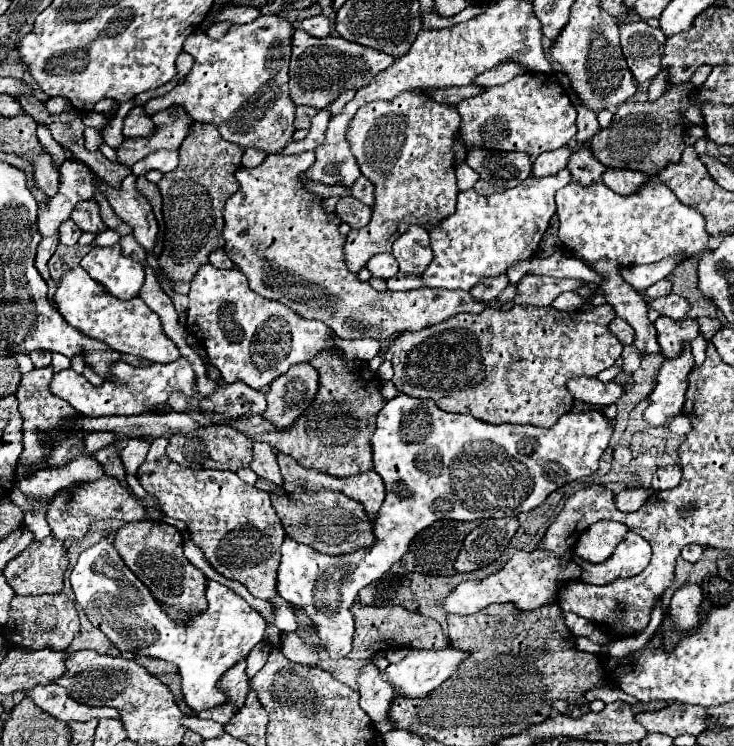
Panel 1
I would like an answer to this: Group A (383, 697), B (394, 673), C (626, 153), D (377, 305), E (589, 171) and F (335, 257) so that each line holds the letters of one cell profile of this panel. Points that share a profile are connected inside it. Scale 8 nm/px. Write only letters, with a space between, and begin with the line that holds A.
A
B
C
D F
E

